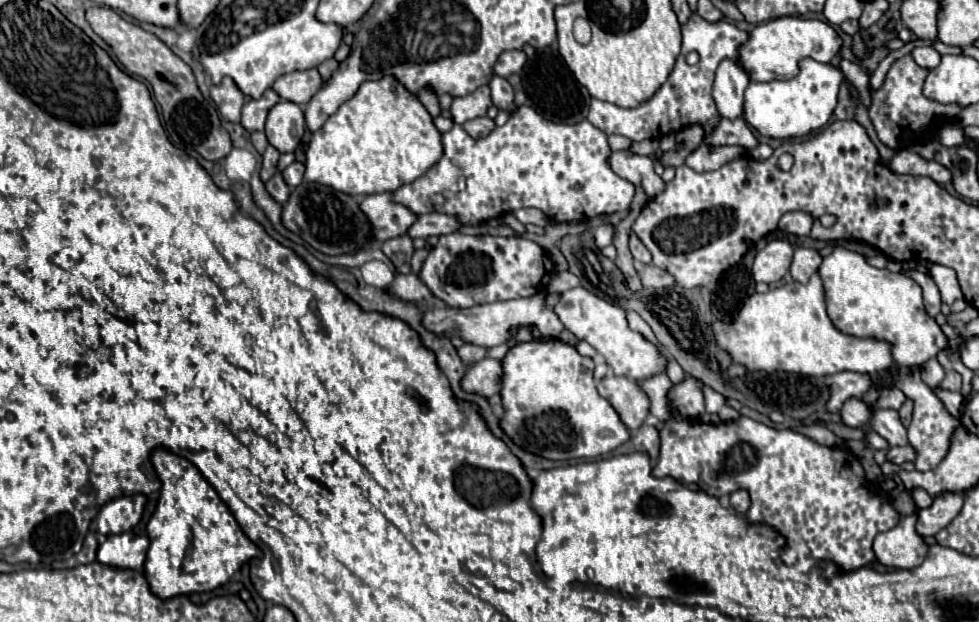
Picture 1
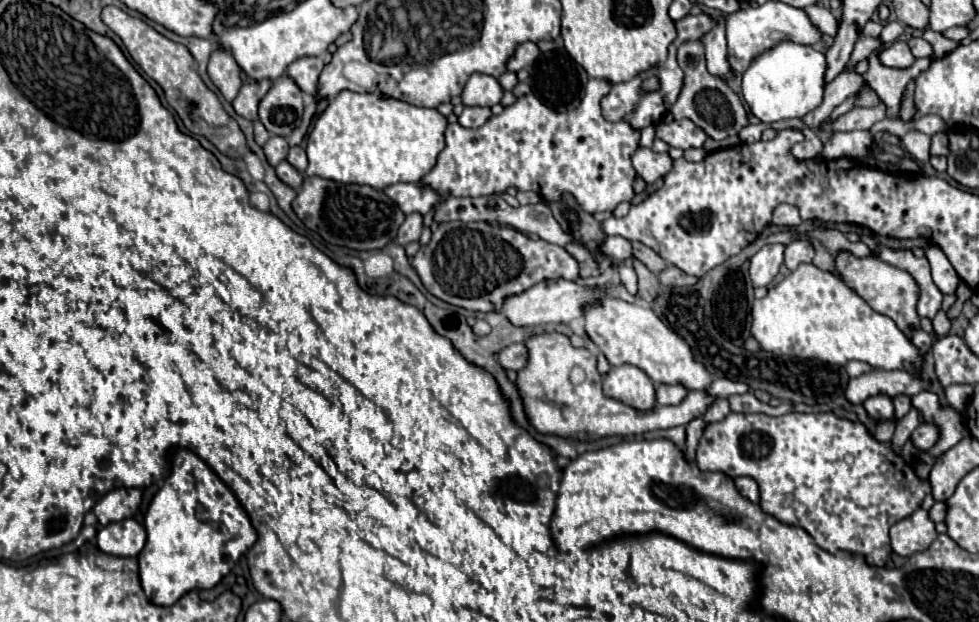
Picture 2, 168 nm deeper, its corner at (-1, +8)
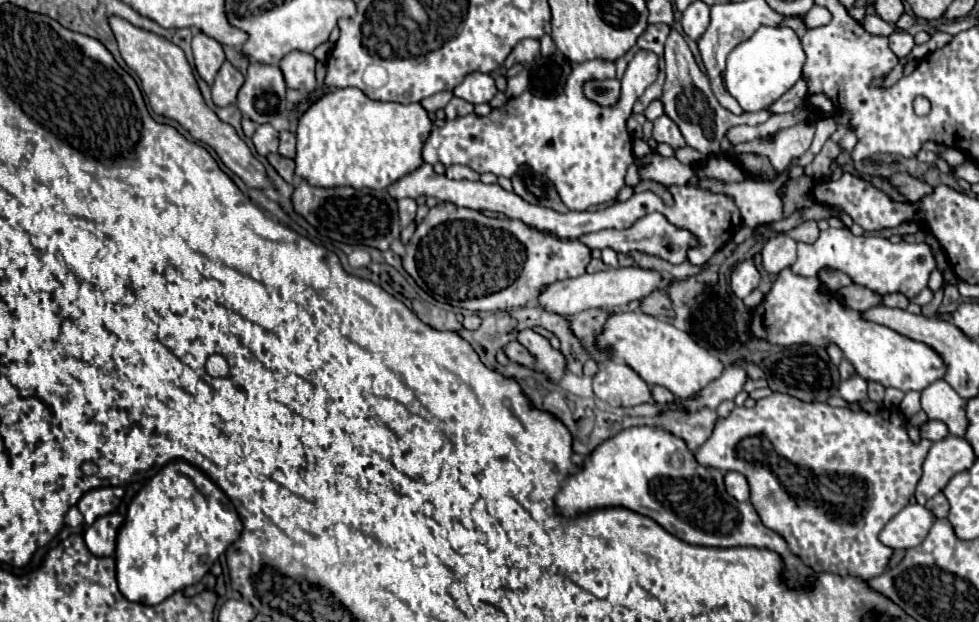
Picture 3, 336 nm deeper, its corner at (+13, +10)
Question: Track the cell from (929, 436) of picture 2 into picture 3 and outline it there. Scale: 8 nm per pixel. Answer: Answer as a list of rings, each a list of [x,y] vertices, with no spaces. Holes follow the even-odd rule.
[[[928,420],[922,426],[922,438],[928,438],[928,440],[936,442],[936,440],[942,440],[946,436],[948,436],[948,426],[940,420]]]

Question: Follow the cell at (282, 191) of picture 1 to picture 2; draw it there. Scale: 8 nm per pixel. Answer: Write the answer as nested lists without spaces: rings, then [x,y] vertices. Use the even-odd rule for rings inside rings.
[[[282,160],[278,166],[276,166],[276,176],[286,184],[290,186],[292,190],[298,192],[298,186],[302,186],[302,174],[298,174],[286,160]]]

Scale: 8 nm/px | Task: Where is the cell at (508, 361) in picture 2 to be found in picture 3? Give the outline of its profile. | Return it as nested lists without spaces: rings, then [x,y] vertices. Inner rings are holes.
[[[510,342],[508,346],[504,346],[504,352],[508,354],[508,358],[510,358],[512,362],[518,362],[518,364],[522,364],[522,366],[532,368],[532,366],[536,364],[534,354],[530,354],[520,342]]]

